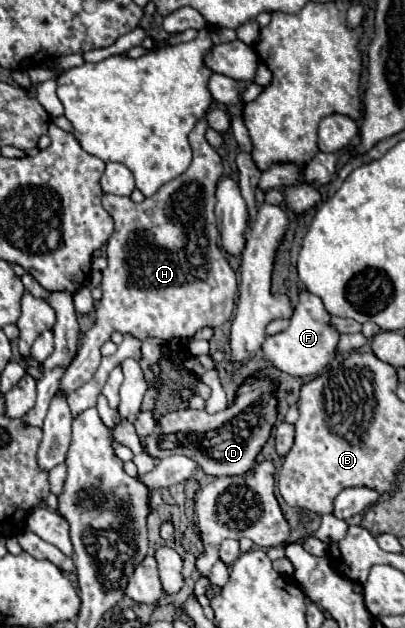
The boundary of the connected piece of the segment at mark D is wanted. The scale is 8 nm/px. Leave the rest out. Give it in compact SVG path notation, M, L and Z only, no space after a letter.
M249 379L239 391L233 405L227 411L209 415L197 409L181 409L165 413L155 431L145 437L143 445L149 457L163 459L173 453L187 455L199 463L199 467L213 477L245 475L255 467L255 455L269 439L275 423L277 399L273 395L273 383L261 379Z

